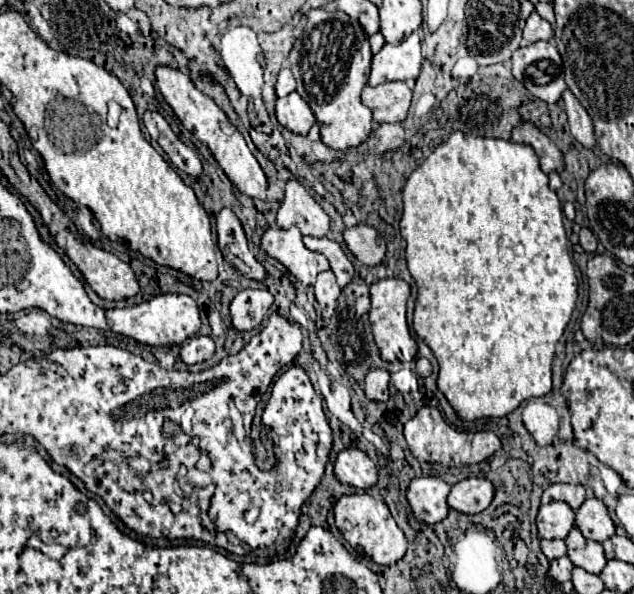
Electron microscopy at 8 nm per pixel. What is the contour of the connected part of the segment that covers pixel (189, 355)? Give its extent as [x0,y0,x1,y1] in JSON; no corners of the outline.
[179,335,216,365]

